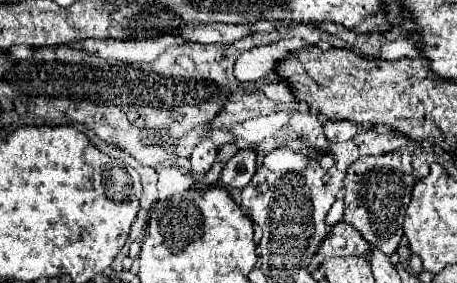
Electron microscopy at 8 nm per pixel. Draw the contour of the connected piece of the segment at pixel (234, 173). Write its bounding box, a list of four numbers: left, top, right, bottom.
[219,149,257,189]

